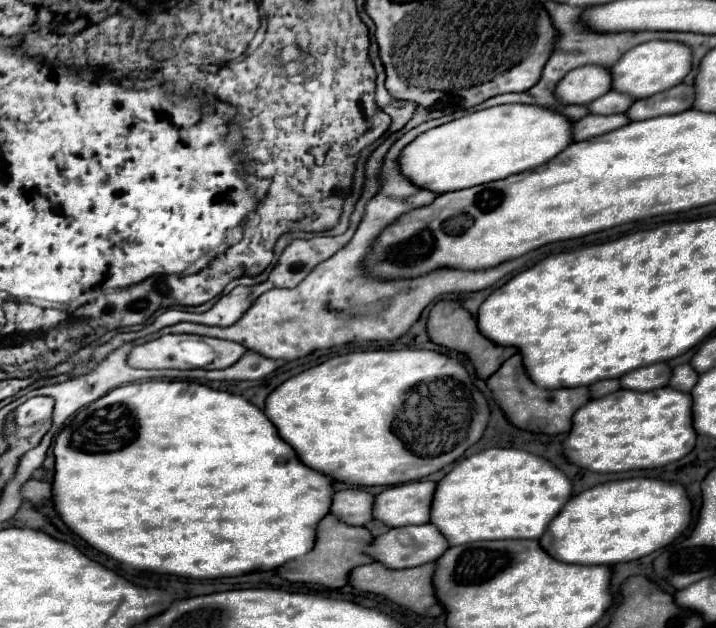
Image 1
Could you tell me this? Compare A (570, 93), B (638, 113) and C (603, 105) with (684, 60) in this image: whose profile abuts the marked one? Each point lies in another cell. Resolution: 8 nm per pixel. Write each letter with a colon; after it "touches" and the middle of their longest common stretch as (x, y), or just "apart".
A: touches (610, 78)
B: touches (658, 92)
C: touches (623, 93)

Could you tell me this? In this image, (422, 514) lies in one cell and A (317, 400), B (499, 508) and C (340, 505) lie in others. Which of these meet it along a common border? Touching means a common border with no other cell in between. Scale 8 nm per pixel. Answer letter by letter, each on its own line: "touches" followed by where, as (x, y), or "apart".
A: touches (406, 482)
B: touches (430, 502)
C: touches (371, 507)

